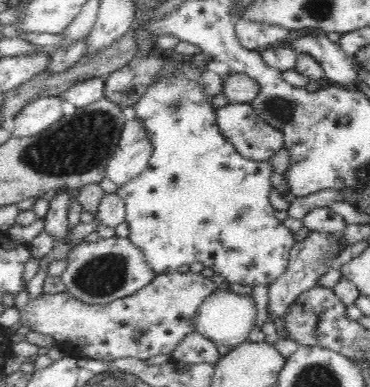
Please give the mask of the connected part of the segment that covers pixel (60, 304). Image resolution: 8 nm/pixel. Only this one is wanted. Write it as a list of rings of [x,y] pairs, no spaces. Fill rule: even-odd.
[[[173,272],[172,274],[156,275],[143,289],[130,296],[113,300],[106,304],[88,304],[74,298],[68,291],[57,294],[42,293],[35,299],[30,299],[20,311],[18,324],[28,326],[30,331],[53,336],[56,346],[63,354],[74,359],[94,359],[110,364],[122,358],[136,358],[147,361],[159,354],[172,354],[186,335],[196,331],[195,320],[197,310],[207,296],[217,288],[211,278],[202,273]]]

